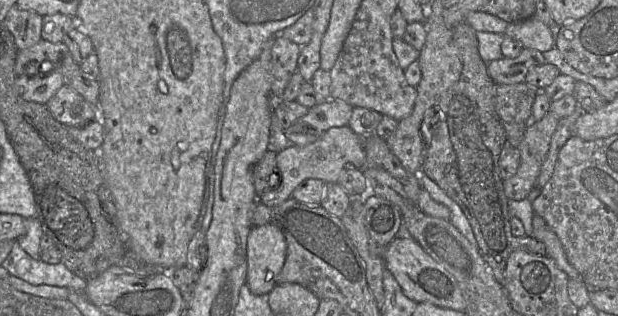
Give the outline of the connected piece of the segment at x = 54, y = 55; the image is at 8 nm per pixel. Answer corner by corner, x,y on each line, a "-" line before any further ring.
41,39
37,44
27,49
19,50
16,57
16,76
23,75
23,63
29,61
27,74
41,74
41,64
44,61
54,63
54,67
59,67
64,54
68,52
63,42
52,43

